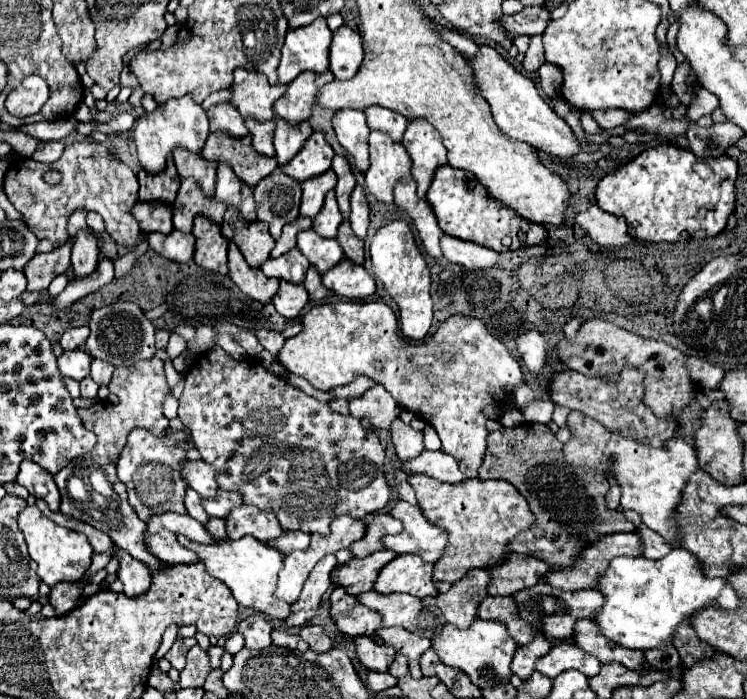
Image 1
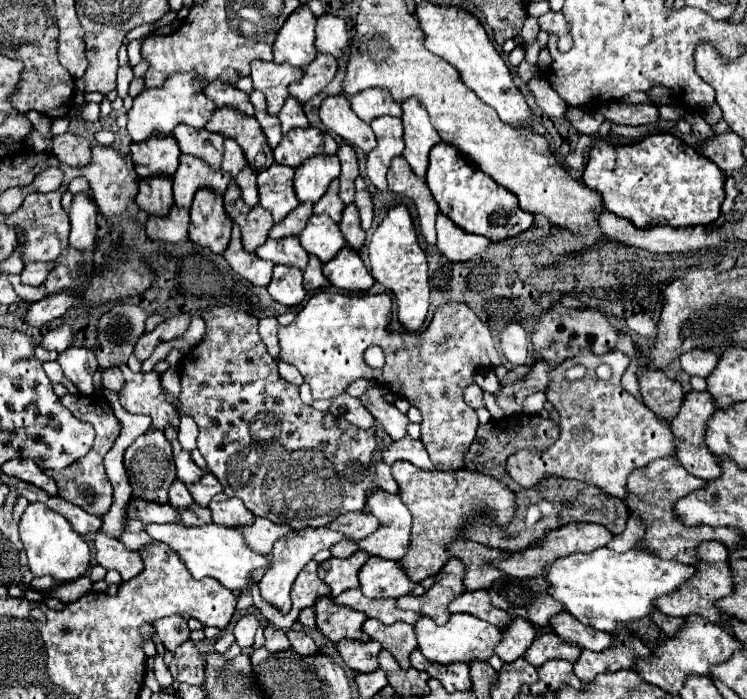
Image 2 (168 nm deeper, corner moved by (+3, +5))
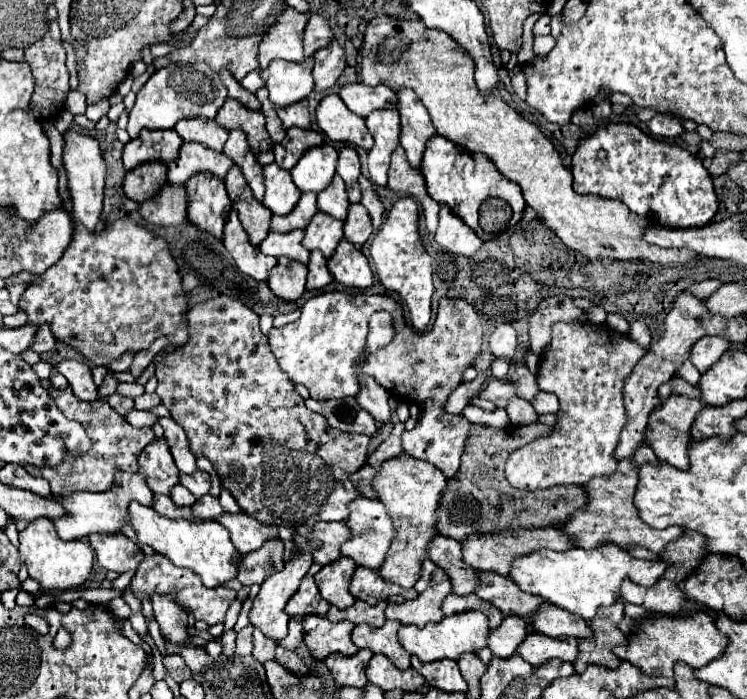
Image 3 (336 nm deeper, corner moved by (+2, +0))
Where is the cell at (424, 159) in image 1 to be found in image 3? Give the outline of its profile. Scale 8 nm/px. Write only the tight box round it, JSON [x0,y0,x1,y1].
[398,89,436,169]

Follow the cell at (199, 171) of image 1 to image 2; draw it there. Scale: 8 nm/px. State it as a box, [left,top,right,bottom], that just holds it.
[173,124,223,166]

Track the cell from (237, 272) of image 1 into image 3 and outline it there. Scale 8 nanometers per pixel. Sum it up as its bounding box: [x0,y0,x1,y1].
[224,211,278,281]

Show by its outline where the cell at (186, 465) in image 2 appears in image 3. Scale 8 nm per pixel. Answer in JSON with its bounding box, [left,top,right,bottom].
[158,419,196,475]

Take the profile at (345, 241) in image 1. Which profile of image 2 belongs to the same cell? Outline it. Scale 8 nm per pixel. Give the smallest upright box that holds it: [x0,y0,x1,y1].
[341,204,365,250]

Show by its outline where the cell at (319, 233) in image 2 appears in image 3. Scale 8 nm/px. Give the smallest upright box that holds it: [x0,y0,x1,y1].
[302,213,344,259]

